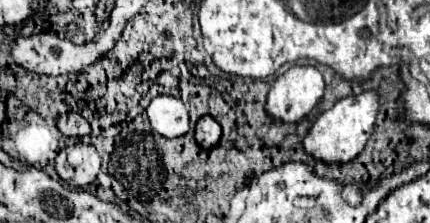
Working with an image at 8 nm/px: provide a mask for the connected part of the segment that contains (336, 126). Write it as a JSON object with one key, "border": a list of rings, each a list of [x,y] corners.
{"border":[[[362,91],[360,95],[350,95],[336,101],[328,111],[324,111],[316,119],[314,127],[306,135],[304,139],[306,153],[324,163],[348,163],[356,159],[356,155],[364,149],[366,141],[372,135],[378,109],[380,109],[380,95],[376,91]]]}

